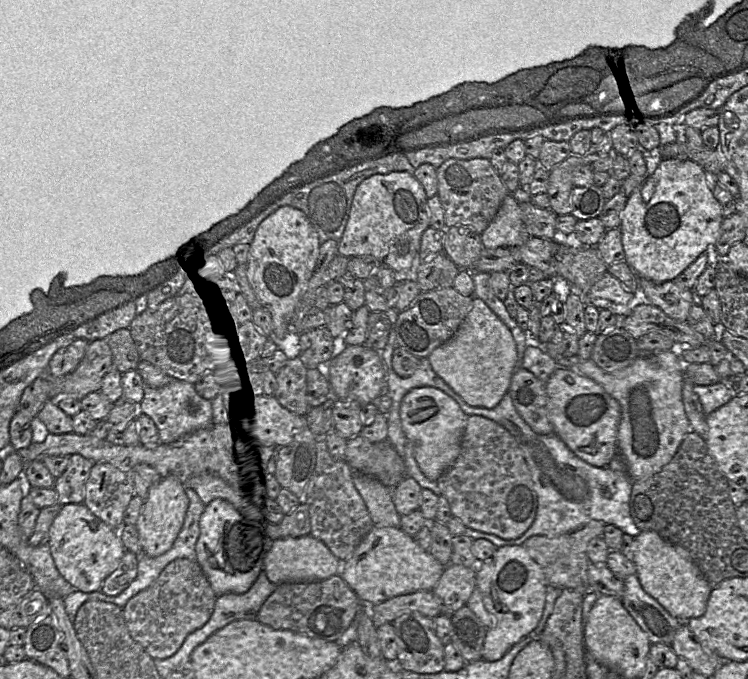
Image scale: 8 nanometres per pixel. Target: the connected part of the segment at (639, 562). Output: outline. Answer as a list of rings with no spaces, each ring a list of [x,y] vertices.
[[[641,531],[634,538],[633,551],[636,576],[643,590],[671,616],[686,623],[705,613],[712,587],[685,548],[666,541],[654,531]]]

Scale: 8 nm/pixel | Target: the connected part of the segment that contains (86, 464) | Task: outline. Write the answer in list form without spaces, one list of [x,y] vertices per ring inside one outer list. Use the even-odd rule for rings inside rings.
[[[80,454],[70,456],[66,470],[56,478],[53,486],[58,494],[58,504],[80,504],[84,502],[85,485],[93,465],[93,461]]]

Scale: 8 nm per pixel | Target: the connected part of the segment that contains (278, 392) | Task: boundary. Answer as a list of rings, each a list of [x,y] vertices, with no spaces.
[[[298,357],[287,359],[273,372],[272,396],[290,412],[304,416],[310,407],[306,396],[307,367]]]

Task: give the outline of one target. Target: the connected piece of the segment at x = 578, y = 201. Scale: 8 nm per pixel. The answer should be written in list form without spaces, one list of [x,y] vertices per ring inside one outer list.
[[[595,184],[590,187],[574,186],[571,191],[571,214],[577,220],[598,218],[606,201],[601,187]]]

